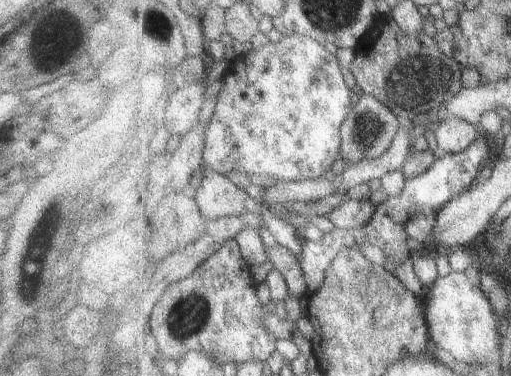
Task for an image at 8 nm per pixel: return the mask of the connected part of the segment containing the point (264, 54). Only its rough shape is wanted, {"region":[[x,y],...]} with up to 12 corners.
{"region":[[283,36],[232,60],[203,169],[309,180],[353,111],[338,59]]}

